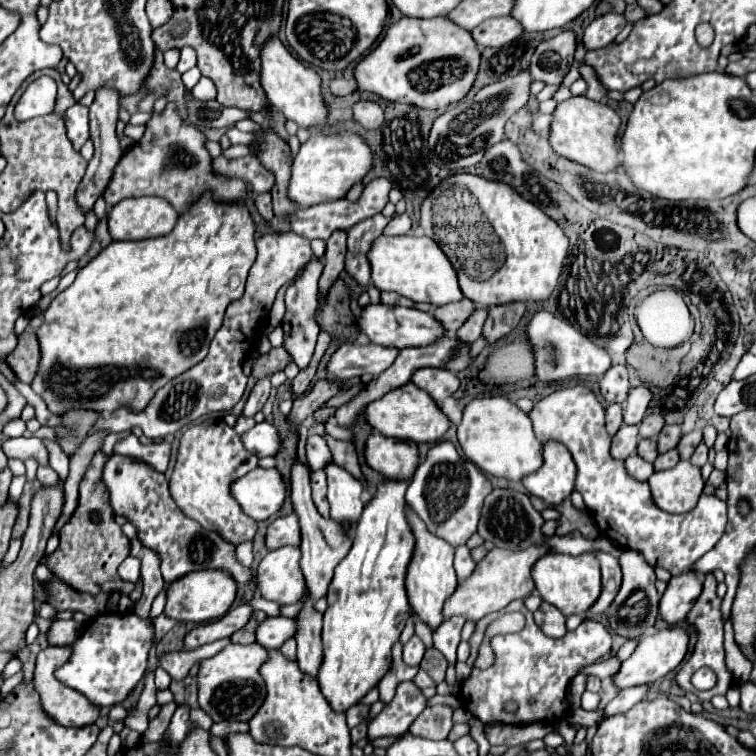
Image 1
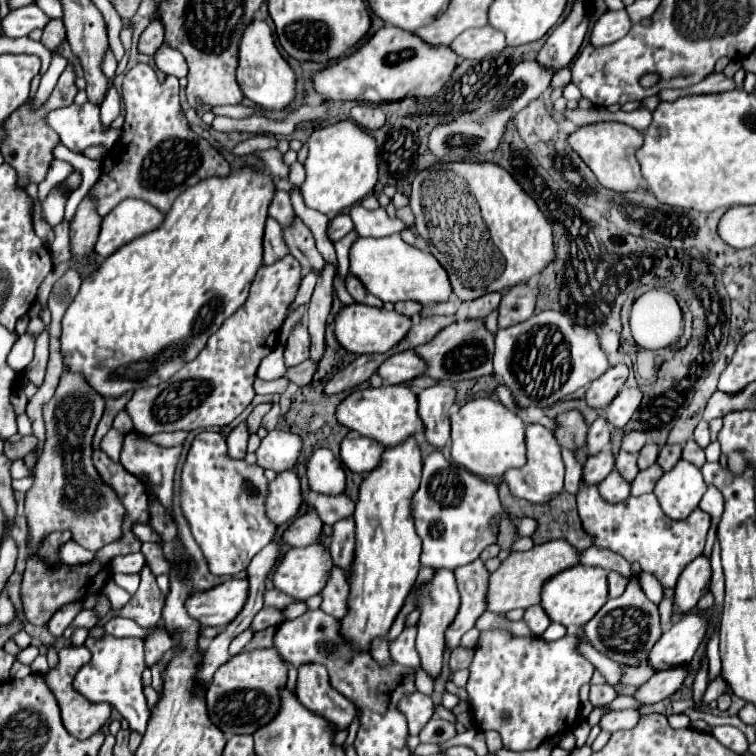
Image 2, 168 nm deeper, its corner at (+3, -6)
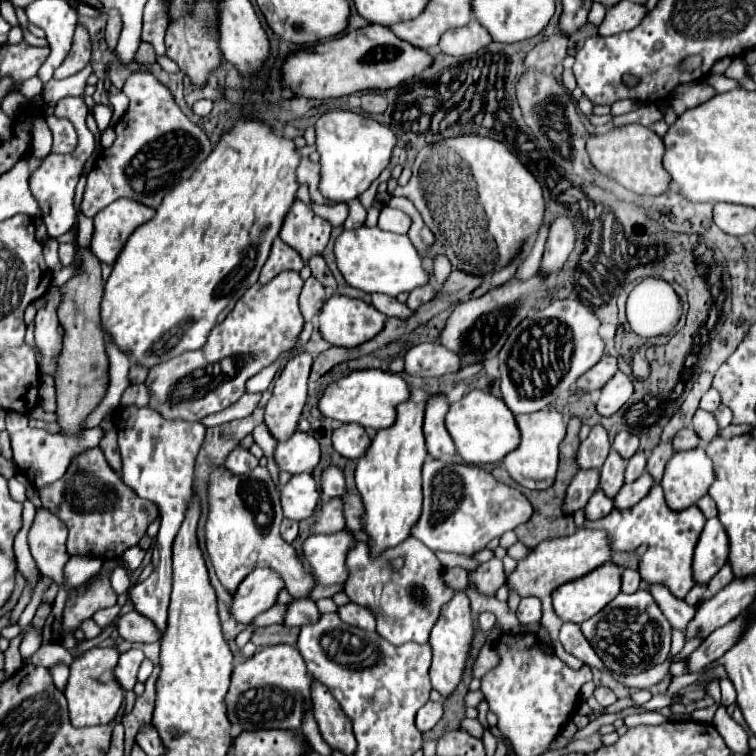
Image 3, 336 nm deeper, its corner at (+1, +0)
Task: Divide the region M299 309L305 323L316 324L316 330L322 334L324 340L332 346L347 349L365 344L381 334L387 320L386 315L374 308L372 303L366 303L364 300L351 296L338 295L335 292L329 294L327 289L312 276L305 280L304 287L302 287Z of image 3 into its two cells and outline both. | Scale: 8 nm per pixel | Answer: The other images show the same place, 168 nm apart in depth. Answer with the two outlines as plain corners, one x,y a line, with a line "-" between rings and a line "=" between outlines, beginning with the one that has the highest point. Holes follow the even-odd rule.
310,276
308,280
305,280
299,297
299,309
305,323
317,323
320,309
327,300
328,294
327,289
322,287
316,278
=
332,292
328,294
327,300
320,309
316,330
332,346
350,349
365,344
378,334
381,334
386,320
386,315
374,308
372,303
366,303
358,298

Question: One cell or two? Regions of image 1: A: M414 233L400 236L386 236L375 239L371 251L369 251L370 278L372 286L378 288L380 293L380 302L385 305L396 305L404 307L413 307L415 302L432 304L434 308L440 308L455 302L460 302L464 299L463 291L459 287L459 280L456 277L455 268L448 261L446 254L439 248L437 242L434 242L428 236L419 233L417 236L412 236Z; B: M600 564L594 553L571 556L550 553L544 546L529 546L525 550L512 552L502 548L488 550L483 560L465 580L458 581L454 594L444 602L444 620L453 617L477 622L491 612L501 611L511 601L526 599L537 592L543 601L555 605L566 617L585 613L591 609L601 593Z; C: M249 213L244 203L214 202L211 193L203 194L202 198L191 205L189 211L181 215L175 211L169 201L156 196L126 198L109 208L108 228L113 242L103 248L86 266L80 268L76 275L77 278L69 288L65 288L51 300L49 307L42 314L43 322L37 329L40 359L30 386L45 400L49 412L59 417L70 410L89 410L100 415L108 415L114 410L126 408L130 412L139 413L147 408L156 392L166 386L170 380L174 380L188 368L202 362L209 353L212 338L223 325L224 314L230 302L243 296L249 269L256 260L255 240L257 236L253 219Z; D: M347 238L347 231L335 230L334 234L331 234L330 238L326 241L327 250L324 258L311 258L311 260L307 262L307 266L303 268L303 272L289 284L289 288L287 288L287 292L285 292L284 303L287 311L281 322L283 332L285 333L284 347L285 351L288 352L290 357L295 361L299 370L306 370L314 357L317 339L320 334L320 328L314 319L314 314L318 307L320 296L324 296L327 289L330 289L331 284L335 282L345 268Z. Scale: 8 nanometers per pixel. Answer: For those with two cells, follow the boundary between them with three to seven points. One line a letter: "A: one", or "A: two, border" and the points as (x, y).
A: two, border (381, 291), (395, 291), (407, 297), (413, 303)
B: two, border (549, 553), (547, 552), (541, 556), (530, 568), (535, 591)
C: two, border (179, 214), (178, 220), (165, 235), (144, 239), (113, 241)
D: two, border (322, 259), (322, 270), (318, 280), (319, 296)

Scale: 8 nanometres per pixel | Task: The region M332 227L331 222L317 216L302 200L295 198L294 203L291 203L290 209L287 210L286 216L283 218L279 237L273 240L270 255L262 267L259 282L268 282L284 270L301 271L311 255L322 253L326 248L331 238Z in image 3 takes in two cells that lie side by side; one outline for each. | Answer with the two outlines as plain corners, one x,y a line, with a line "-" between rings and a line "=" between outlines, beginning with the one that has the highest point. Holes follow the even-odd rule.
295,198
287,210
279,238
296,249
307,262
311,255
322,253
330,240
332,223
317,216
302,200
=
277,237
273,240
270,255
266,259
264,267
262,267
259,282
268,282
284,270
301,271
304,265
304,259
299,257
296,249

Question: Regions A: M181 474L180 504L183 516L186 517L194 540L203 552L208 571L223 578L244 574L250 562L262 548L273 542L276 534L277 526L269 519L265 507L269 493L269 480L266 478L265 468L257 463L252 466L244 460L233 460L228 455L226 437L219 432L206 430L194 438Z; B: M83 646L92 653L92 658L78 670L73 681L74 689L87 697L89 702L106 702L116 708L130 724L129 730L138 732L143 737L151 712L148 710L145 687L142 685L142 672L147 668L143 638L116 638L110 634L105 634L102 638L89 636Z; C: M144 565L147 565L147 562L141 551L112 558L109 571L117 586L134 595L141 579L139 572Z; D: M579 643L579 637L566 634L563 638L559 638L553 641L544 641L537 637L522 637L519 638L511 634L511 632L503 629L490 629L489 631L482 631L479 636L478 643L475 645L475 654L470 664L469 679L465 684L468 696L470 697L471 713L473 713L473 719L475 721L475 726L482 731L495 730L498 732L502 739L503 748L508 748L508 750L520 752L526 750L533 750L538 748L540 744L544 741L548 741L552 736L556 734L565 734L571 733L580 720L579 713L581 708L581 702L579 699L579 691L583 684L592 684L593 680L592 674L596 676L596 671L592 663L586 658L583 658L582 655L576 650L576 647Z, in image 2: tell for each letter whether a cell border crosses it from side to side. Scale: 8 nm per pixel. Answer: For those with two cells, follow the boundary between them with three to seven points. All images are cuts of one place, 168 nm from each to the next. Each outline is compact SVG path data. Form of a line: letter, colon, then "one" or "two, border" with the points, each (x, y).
A: one
B: one
C: two, border (138, 573), (116, 572), (111, 575)
D: one

